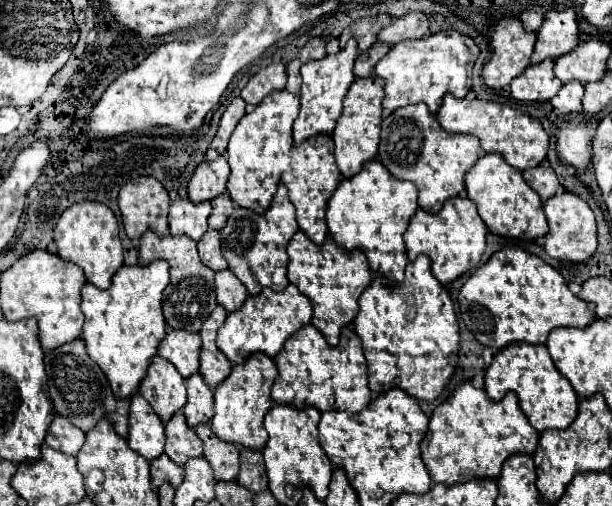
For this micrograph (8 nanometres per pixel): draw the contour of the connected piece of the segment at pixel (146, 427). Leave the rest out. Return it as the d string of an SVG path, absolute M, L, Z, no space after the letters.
M134 395L130 403L128 443L148 461L164 453L164 423L156 417L142 395Z

